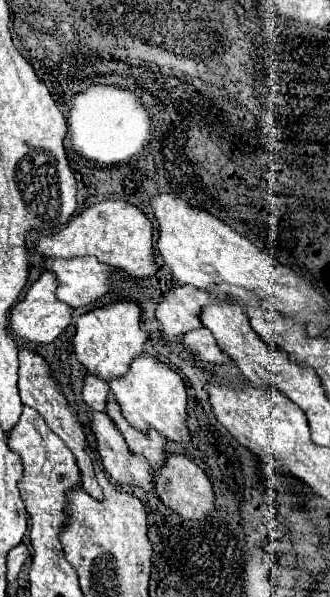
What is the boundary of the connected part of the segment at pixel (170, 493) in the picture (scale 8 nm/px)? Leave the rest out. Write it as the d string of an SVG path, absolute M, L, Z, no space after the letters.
M166 454L166 460L154 468L154 492L184 518L206 518L214 510L214 492L208 476L182 454Z

